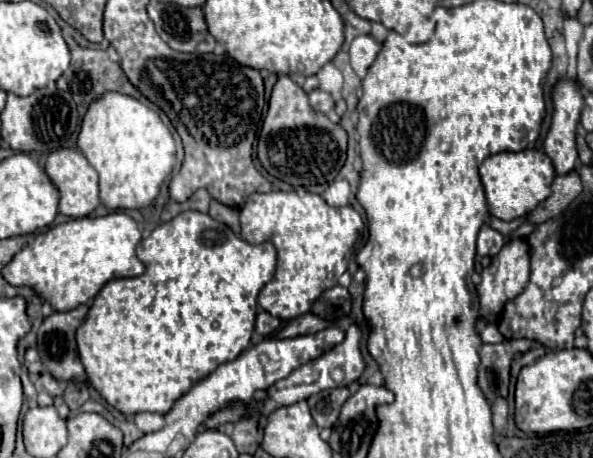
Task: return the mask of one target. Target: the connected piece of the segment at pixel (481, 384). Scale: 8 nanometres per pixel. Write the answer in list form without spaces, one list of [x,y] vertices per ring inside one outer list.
[[[519,339],[480,346],[480,350],[478,350],[478,354],[480,354],[478,388],[484,392],[484,396],[490,404],[494,404],[496,398],[508,396],[512,356],[526,352],[532,347],[532,343],[531,340]]]

